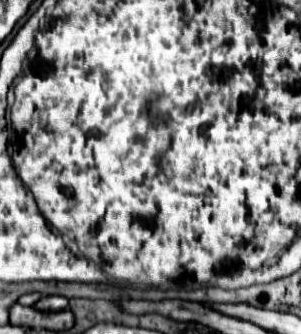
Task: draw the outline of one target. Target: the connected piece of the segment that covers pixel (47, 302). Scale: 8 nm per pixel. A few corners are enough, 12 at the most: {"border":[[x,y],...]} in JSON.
{"border":[[44,296],[34,308],[58,312],[68,306],[64,296]]}

